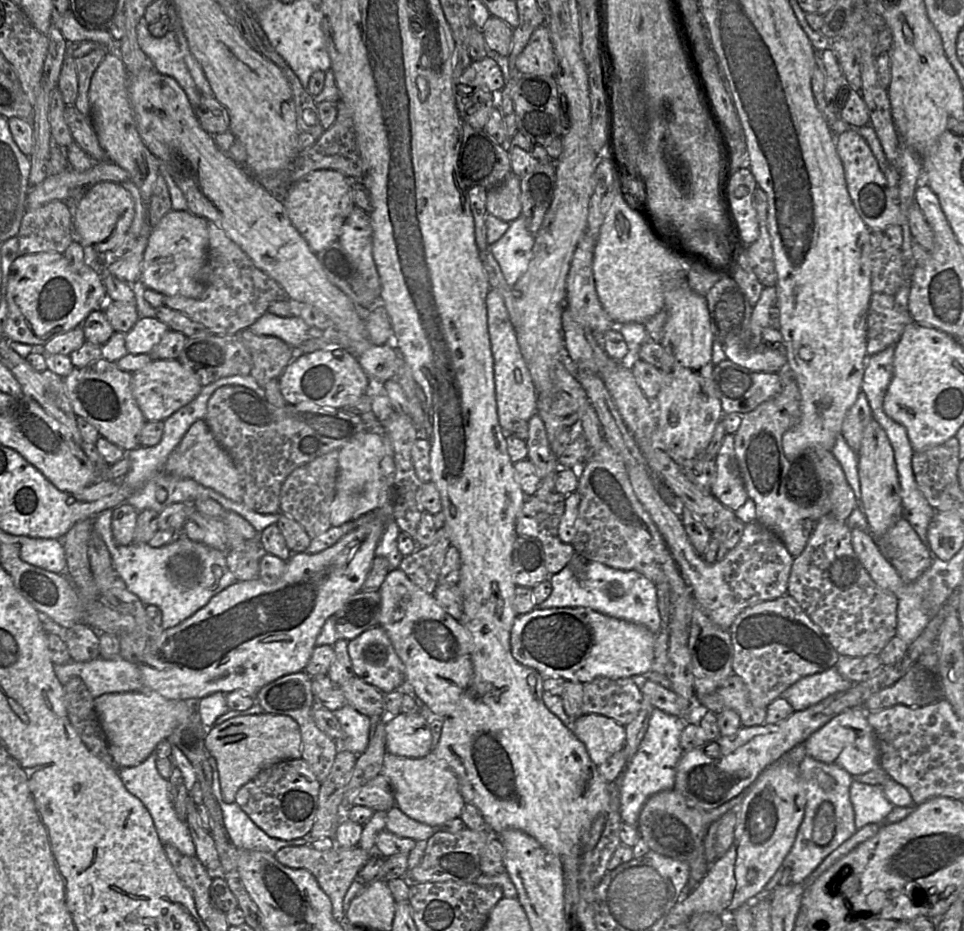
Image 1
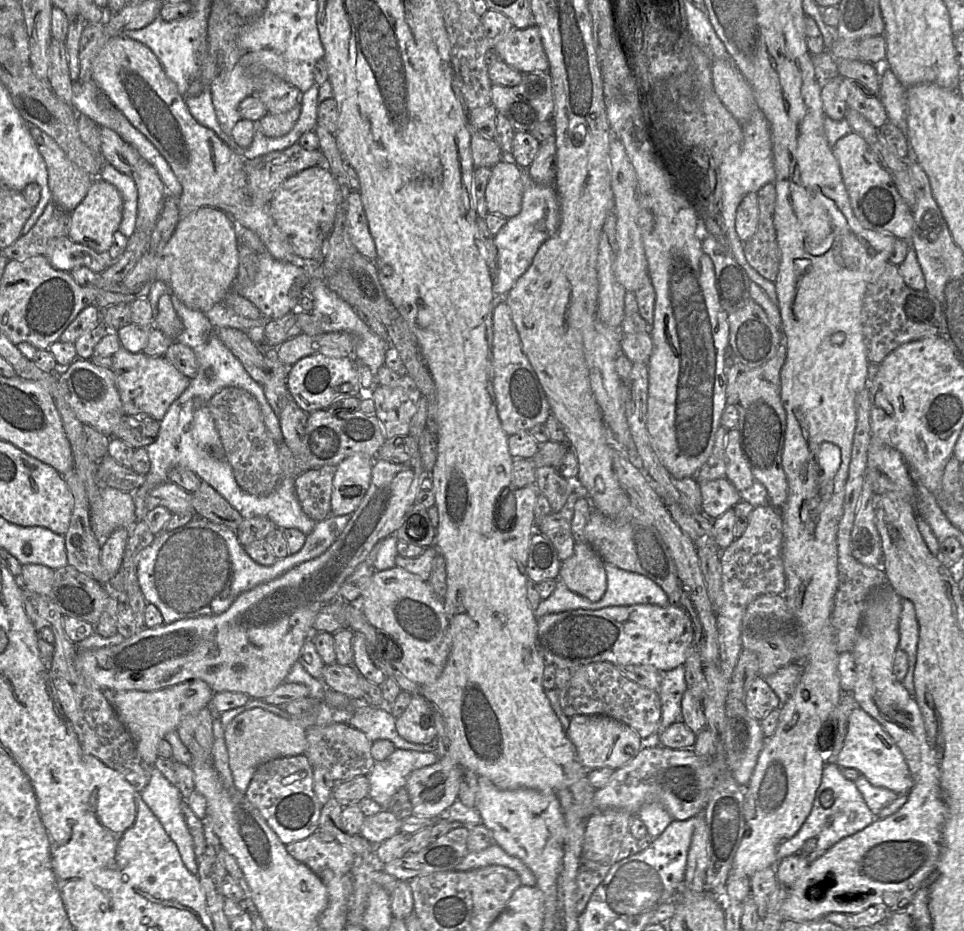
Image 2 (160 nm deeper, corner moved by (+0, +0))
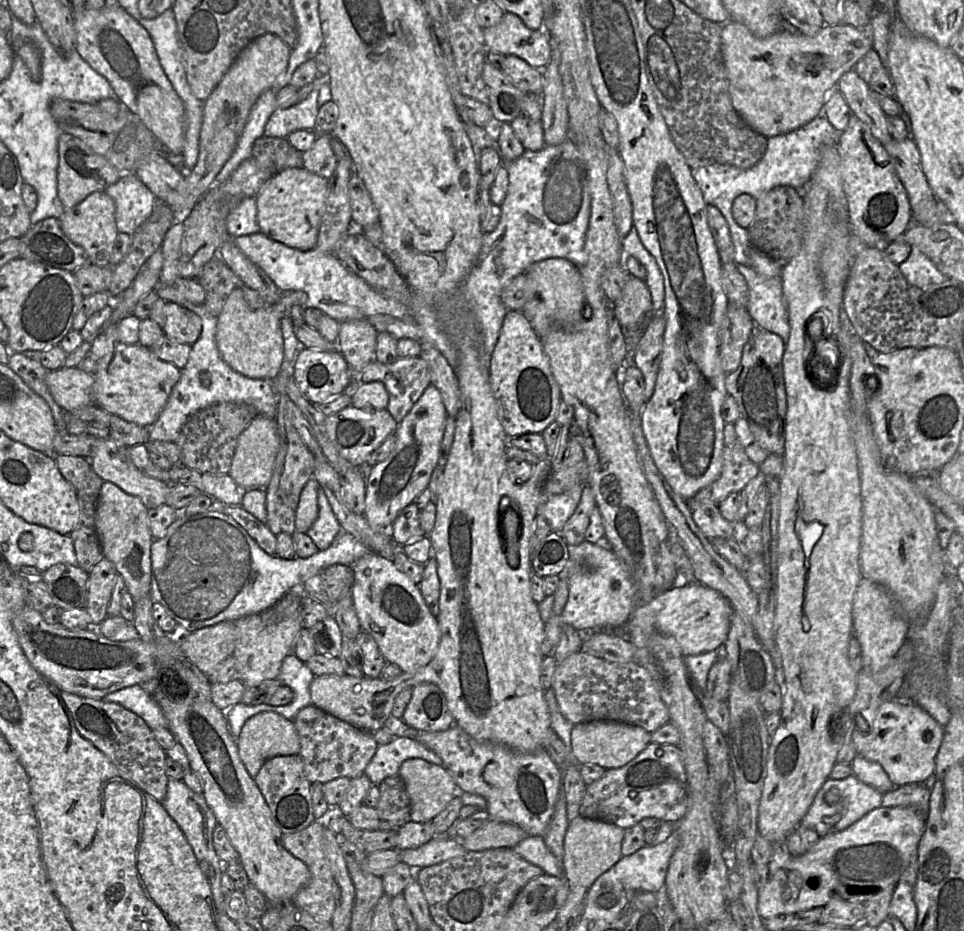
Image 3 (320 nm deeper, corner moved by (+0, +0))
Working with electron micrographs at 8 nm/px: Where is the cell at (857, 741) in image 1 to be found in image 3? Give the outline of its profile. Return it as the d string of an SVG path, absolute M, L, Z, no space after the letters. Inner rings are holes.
M893 699L879 706L868 732L861 732L856 727L852 734L853 743L858 755L879 763L895 787L908 784L930 786L930 779L935 771L935 759L944 737L944 726L937 722L928 712L911 700Z

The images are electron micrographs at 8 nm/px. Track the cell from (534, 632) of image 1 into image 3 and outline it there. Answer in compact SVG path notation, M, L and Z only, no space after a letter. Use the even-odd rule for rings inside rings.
M699 582L682 587L672 586L655 597L647 606L653 626L675 638L684 656L721 650L727 639L733 609L718 591Z

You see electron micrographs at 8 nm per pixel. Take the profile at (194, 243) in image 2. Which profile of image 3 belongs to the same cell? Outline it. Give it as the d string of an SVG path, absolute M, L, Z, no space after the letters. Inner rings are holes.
M109 322L104 328L106 354L97 361L94 372L93 400L96 405L118 417L140 426L151 427L161 414L172 388L178 382L181 369L158 358L141 344L125 344L119 338L118 322Z

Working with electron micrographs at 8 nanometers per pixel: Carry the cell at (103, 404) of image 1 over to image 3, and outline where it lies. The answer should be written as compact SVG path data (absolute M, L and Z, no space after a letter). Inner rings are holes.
M63 366L48 371L46 383L53 399L65 412L95 404L94 373L87 373L78 367Z

